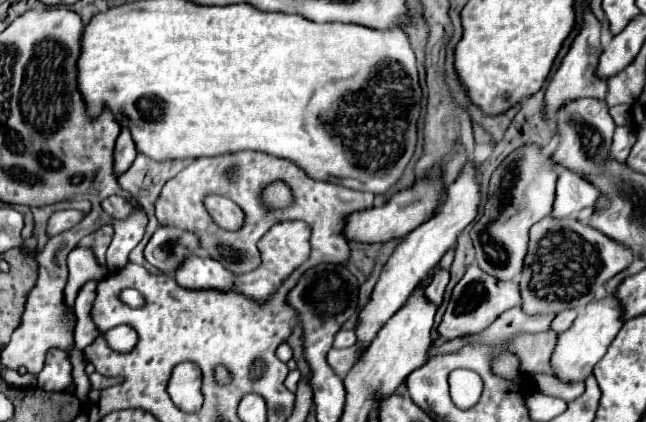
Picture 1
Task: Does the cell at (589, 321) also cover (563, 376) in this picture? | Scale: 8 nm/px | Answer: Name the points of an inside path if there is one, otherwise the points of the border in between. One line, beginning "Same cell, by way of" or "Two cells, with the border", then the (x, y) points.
Same cell, by way of (574, 348)

